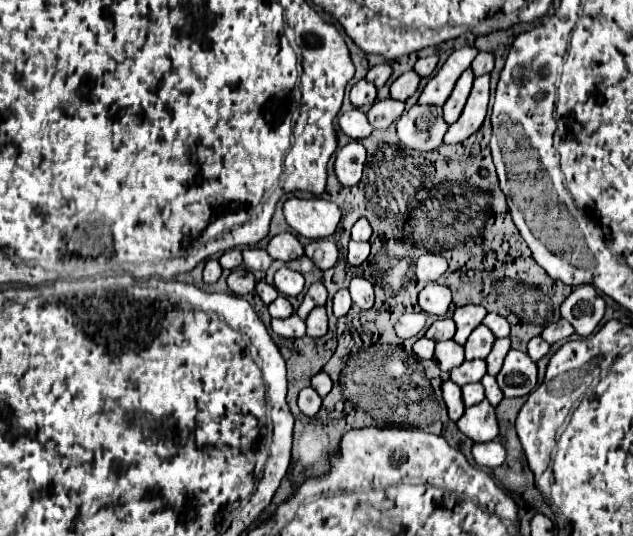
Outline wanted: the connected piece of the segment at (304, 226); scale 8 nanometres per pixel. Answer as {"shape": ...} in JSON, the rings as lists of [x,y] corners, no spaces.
{"shape":[[[288,198],[284,216],[300,236],[318,240],[334,234],[340,222],[340,208],[324,198]]]}

